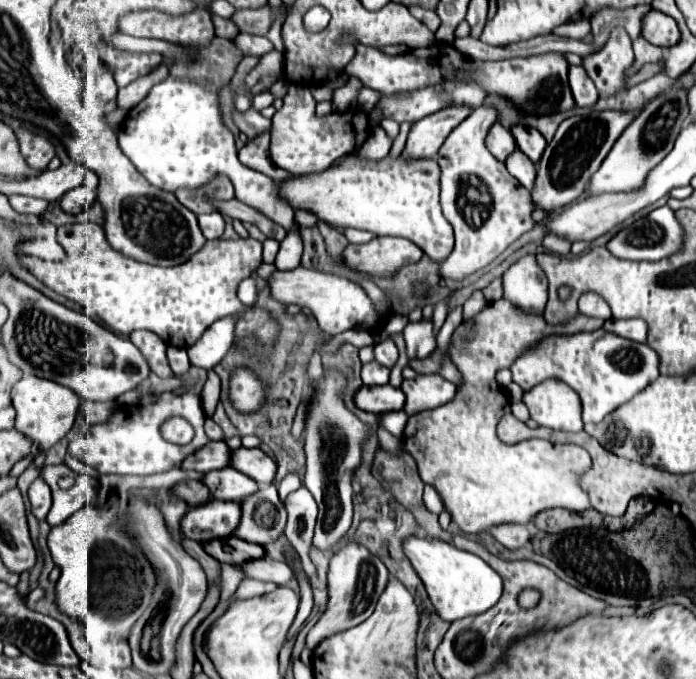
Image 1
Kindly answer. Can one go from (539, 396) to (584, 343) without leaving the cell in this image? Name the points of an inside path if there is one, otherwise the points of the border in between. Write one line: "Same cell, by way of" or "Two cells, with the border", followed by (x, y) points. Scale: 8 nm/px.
Two cells, with the border (525, 392), (532, 390), (538, 383), (543, 383), (546, 379), (554, 378), (567, 383), (578, 394), (582, 402), (583, 424)

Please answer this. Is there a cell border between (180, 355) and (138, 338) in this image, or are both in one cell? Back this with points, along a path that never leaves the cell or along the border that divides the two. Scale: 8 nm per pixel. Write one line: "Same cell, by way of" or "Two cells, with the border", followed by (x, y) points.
Two cells, with the border (167, 346), (168, 363), (170, 364), (172, 371), (174, 372), (174, 378)

